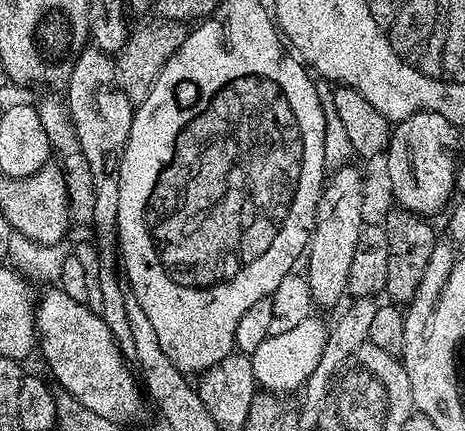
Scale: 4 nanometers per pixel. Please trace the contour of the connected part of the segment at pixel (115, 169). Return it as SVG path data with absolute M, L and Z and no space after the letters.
M89 45L78 56L74 72L70 72L66 93L66 105L78 132L78 144L82 144L82 156L86 156L86 164L90 164L90 176L94 182L94 208L90 222L91 225L96 225L96 230L100 233L99 245L104 247L111 242L113 245L117 237L120 165L130 136L134 104L118 92L113 55L93 45Z

